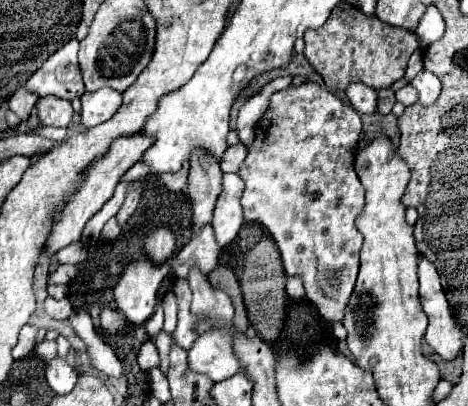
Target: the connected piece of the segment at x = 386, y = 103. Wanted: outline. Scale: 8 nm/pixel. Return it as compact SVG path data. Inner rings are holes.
M380 90L380 100L378 100L378 112L380 114L390 114L394 106L394 92L392 90Z

